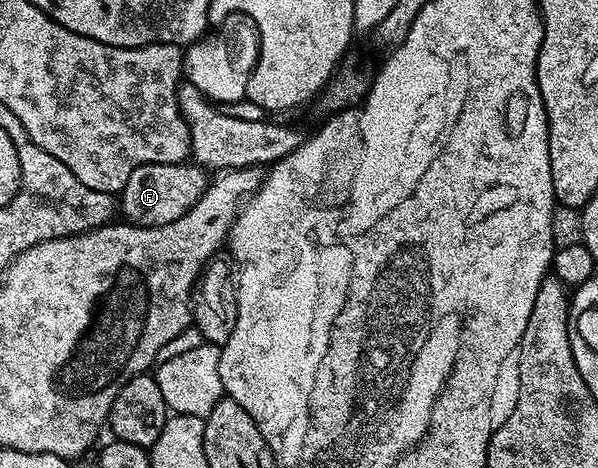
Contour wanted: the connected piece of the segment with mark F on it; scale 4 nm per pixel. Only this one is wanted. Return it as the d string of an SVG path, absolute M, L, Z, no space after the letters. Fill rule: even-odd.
M192 161L184 163L152 163L139 165L127 185L119 192L119 211L128 222L138 227L158 227L171 221L179 221L203 197L211 179L206 168L197 166Z

